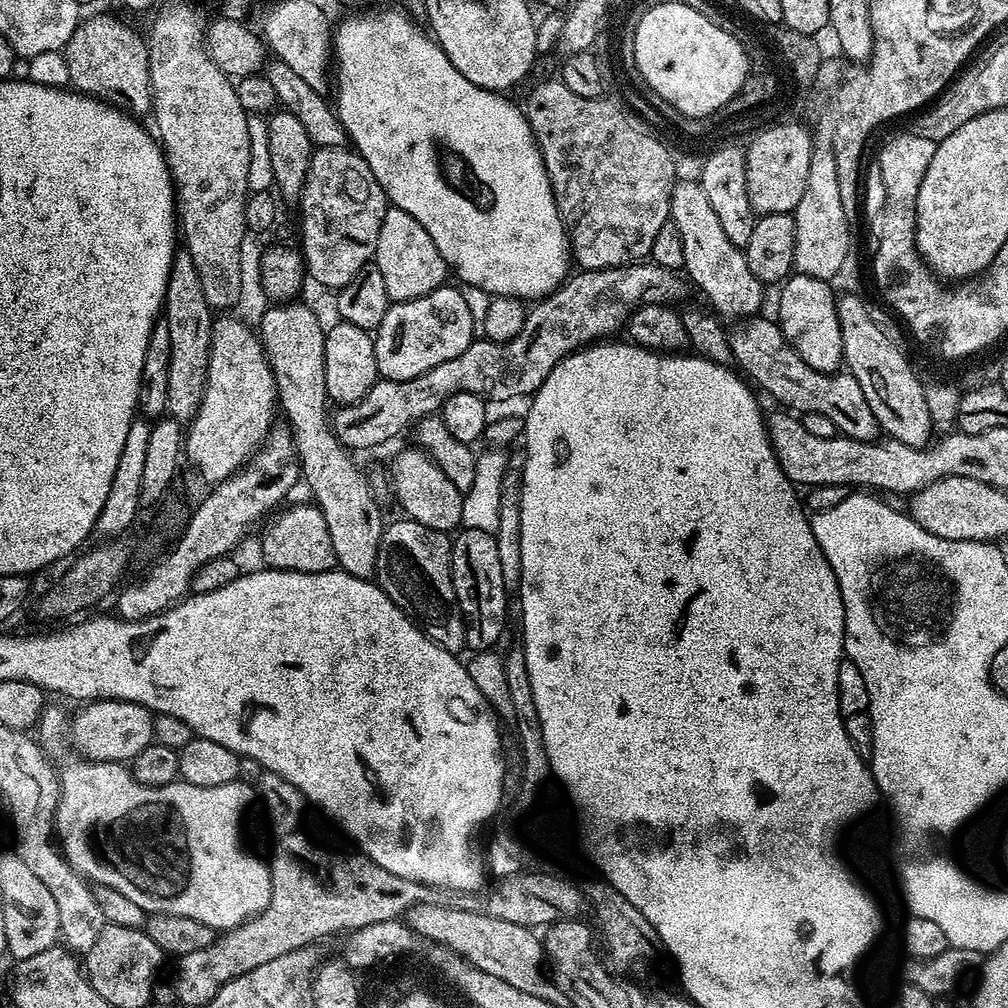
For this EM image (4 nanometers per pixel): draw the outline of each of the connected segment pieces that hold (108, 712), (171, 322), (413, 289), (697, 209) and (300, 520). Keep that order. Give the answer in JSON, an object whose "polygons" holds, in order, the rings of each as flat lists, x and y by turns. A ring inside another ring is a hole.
{"polygons":[[[93,700,85,703,70,720,70,744,85,760,131,762,148,744,153,743,153,713,129,700]],[[186,250,175,253,170,278,164,295,162,319,170,330,170,366,166,374,168,395,167,415,181,422,191,421,202,402,204,383,208,373,208,355,212,345,214,309,202,294,202,282,194,270,194,262]],[[389,207,382,218,382,230,378,230,378,246,374,263,382,270,382,279,386,282,386,294,389,301,413,300,422,298,422,294,430,294,441,287,450,276,448,263,438,254,438,246,430,239,430,234,418,222,418,218,410,218,406,210]],[[680,178,675,181,669,198,669,214,671,224,678,234,682,234,683,271,688,272,687,279,692,279,700,287,701,294,712,303,711,311,721,317,736,316,732,318,757,315,761,311,760,303,764,300,765,285,754,278,754,274,750,274,750,266,746,266,742,249,726,238,718,222,718,214,714,214,714,206,710,206,699,179]],[[307,503,296,504,288,509,285,507,271,517,273,520,269,522,268,529,260,540,260,552,264,555,263,563,267,567,291,572,331,572,337,567,326,518,322,518,320,509,315,503]]]}

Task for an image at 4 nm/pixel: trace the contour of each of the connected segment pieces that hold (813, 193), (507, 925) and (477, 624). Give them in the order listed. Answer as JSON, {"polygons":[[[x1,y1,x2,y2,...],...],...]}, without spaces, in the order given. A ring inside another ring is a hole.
{"polygons":[[[817,135,810,158,810,174,806,178,806,190,802,202,794,213,794,268,799,275,816,276,831,281,846,254,853,251,852,232,848,229,850,214,842,206,842,194,838,190,838,166,832,153,832,137]],[[416,904,408,909,406,923,425,941,448,947,480,970,510,982,515,989,542,998,555,1006,565,1003,564,993,558,990,546,971,544,946,541,937,533,929,445,904]],[[461,527,452,540,452,581,454,594,464,615,464,642,471,648,492,648,504,632,510,594,504,589,502,562,498,562,495,535,486,530]]]}

